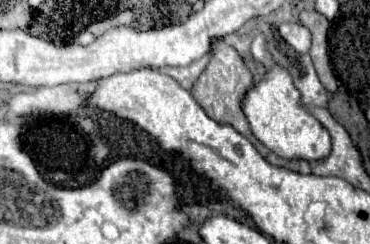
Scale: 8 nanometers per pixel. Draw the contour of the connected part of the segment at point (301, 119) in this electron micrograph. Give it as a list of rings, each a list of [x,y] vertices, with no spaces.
[[[258,35],[252,43],[254,59],[262,61],[268,67],[268,73],[258,81],[244,97],[244,113],[250,121],[252,133],[256,139],[266,145],[270,151],[284,159],[322,159],[330,153],[330,135],[328,131],[302,107],[300,93],[292,85],[292,77],[286,69],[270,61],[268,51],[264,49],[264,35]]]

